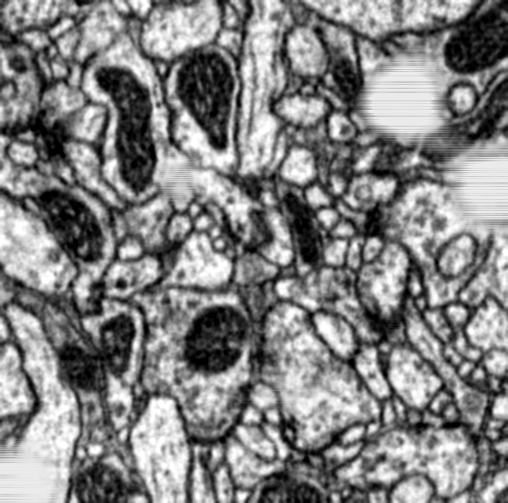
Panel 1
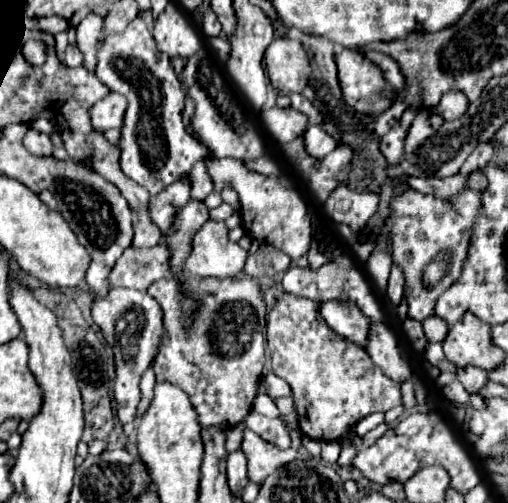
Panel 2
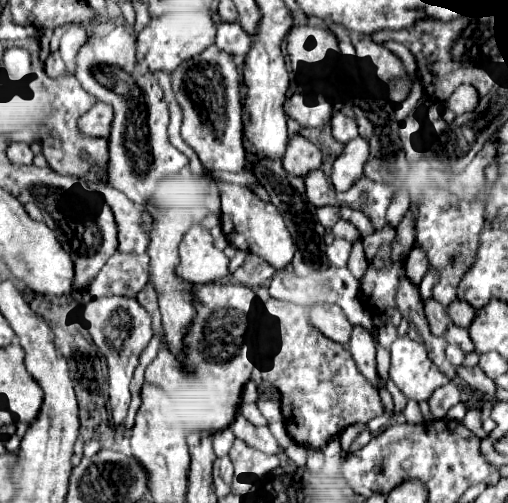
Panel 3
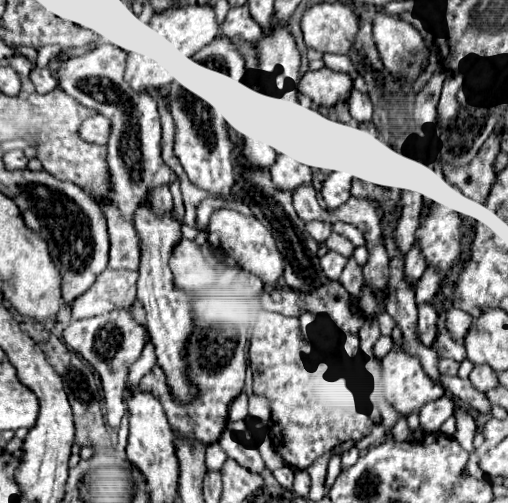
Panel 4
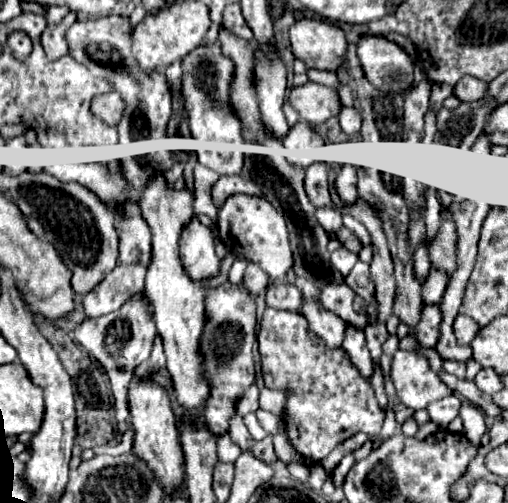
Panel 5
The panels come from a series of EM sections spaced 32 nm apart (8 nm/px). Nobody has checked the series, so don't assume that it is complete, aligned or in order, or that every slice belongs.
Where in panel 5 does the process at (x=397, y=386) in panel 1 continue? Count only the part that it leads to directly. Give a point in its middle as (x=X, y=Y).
(x=415, y=385)

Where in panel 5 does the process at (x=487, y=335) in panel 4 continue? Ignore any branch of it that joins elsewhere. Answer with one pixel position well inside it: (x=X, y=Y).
(x=496, y=346)

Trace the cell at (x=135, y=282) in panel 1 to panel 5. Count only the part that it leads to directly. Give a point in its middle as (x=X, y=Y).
(x=122, y=283)

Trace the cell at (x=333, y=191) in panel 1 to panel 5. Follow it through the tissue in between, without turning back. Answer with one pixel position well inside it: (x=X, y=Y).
(x=347, y=186)

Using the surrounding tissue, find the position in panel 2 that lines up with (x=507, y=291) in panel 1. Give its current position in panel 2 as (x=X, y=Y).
(x=485, y=305)

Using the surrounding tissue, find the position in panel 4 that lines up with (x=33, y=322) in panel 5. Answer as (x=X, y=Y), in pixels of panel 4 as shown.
(x=21, y=324)

